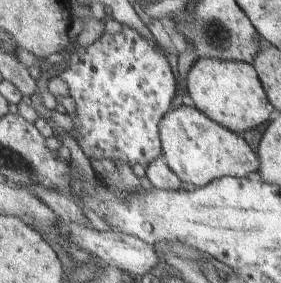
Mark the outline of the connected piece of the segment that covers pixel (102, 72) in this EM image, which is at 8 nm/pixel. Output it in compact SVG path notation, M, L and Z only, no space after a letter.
M123 25L120 33L103 35L89 47L75 47L67 61L68 68L59 75L70 86L70 96L76 104L74 114L69 116L75 123L74 130L81 135L77 142L83 153L93 159L112 159L116 163L122 160L131 167L140 164L144 168L163 157L160 125L175 103L173 97L178 89L165 54L157 52L139 32Z

